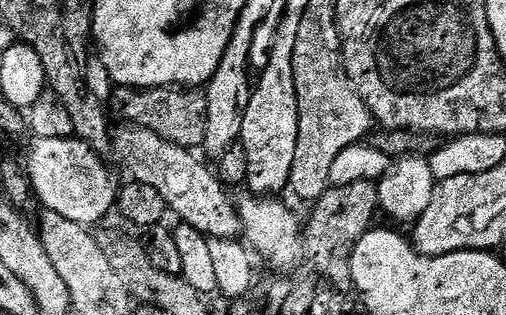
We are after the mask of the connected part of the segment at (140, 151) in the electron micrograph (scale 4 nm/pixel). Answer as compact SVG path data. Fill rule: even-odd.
M118 126L112 132L112 144L126 159L137 183L153 186L164 194L164 202L181 223L203 232L207 238L233 240L243 231L235 201L230 201L227 185L216 175L215 169L197 160L189 148L181 148L172 142L164 142L160 134L152 134L150 128Z

